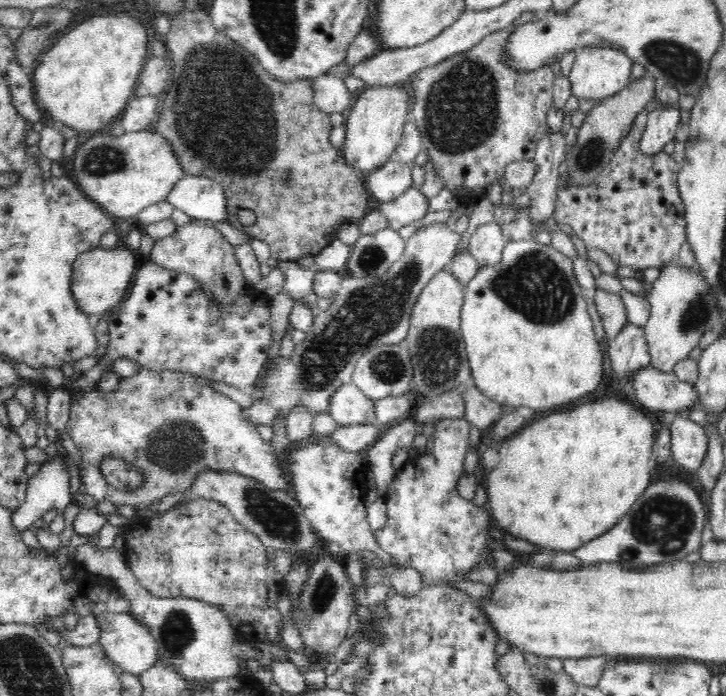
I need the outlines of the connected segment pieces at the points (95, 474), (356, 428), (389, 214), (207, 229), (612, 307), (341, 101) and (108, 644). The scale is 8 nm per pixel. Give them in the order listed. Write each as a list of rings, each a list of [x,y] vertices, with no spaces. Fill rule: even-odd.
[[[140,368],[132,377],[122,377],[115,392],[101,392],[97,387],[90,392],[78,390],[71,398],[69,419],[66,424],[68,436],[72,438],[81,452],[82,468],[80,476],[86,487],[86,492],[96,502],[112,502],[118,506],[127,504],[138,510],[155,503],[170,493],[189,494],[196,475],[204,468],[216,468],[222,471],[232,471],[240,475],[260,481],[272,490],[290,493],[292,485],[285,474],[281,457],[276,457],[272,446],[260,437],[256,427],[247,422],[240,414],[240,405],[214,391],[202,376],[189,372],[152,371]],[[104,456],[120,456],[120,459],[138,467],[144,475],[145,482],[136,491],[120,491],[109,486],[99,471],[99,462]]]
[[[368,425],[338,426],[331,434],[332,443],[348,452],[364,452],[383,433],[384,426]]]
[[[412,185],[397,199],[380,205],[379,210],[388,219],[389,227],[398,231],[402,226],[424,218],[428,213],[428,199]]]
[[[194,218],[190,223],[178,225],[171,235],[155,239],[148,257],[156,264],[186,271],[196,279],[204,280],[216,296],[224,296],[224,292],[240,292],[247,282],[235,257],[235,246],[214,227],[214,221],[210,219]]]
[[[595,288],[591,294],[596,304],[596,312],[602,320],[605,338],[616,338],[629,322],[621,295],[600,288]]]
[[[325,73],[311,83],[314,105],[326,114],[343,113],[346,109],[350,110],[354,104],[355,95],[348,91],[343,78]]]
[[[106,611],[95,617],[95,622],[99,626],[99,644],[104,648],[106,657],[120,665],[124,673],[139,676],[159,660],[155,638],[149,628],[131,614]]]

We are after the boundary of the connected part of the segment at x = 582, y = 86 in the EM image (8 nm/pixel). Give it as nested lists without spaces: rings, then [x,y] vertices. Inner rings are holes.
[[[604,47],[582,49],[578,51],[572,71],[568,76],[572,96],[578,101],[595,100],[599,102],[617,93],[620,94],[629,83],[632,66],[632,61],[624,55],[624,52]]]

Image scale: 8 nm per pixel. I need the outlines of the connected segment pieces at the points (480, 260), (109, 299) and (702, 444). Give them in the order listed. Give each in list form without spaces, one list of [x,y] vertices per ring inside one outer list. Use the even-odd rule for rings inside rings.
[[[492,221],[476,228],[469,238],[468,249],[479,267],[494,266],[500,262],[505,244],[500,227]]]
[[[125,244],[104,249],[100,246],[81,252],[74,261],[71,278],[72,296],[78,307],[93,319],[106,317],[127,295],[130,280],[136,272],[136,254]]]
[[[675,414],[669,421],[672,458],[684,470],[697,471],[708,450],[707,432],[684,415]]]

